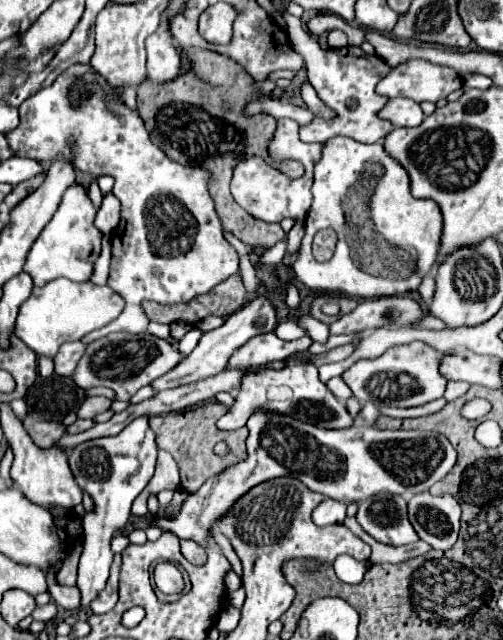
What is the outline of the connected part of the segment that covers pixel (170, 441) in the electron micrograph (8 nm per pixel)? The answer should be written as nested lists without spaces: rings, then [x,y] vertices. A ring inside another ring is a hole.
[[[211,402],[211,404],[203,404],[193,410],[185,410],[185,412],[151,416],[151,420],[149,420],[149,426],[157,434],[157,446],[173,454],[173,458],[179,466],[179,474],[181,474],[181,488],[189,494],[197,492],[205,484],[207,478],[217,476],[217,474],[225,472],[229,466],[247,458],[247,448],[245,448],[247,428],[241,428],[235,432],[221,432],[215,426],[217,418],[221,418],[225,412],[227,412],[225,406],[221,406],[219,402]],[[221,440],[227,442],[231,448],[231,454],[225,458],[219,458],[213,454],[213,446]]]

